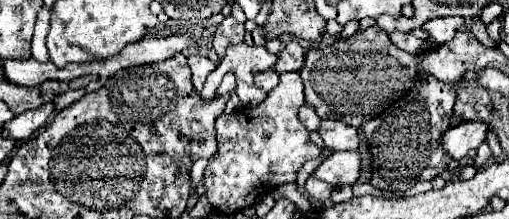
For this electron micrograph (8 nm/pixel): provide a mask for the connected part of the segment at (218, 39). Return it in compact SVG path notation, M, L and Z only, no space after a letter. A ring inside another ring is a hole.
M227 16L215 30L213 36L213 50L219 56L225 56L225 48L229 44L239 44L245 38L245 28L241 22L237 22L233 16Z

